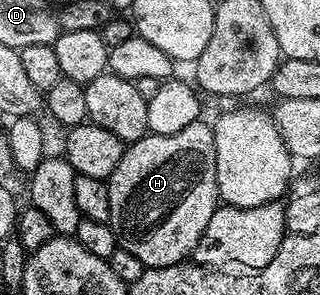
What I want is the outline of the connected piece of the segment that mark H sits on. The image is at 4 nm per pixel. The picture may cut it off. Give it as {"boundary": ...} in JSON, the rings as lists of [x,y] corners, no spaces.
{"boundary":[[[199,118],[192,122],[192,126],[184,126],[184,130],[176,134],[147,134],[133,141],[123,151],[120,162],[116,162],[116,170],[112,170],[110,179],[106,181],[106,189],[110,207],[108,223],[118,235],[122,250],[135,255],[145,269],[167,268],[183,263],[193,253],[212,214],[220,207],[213,127]]]}

